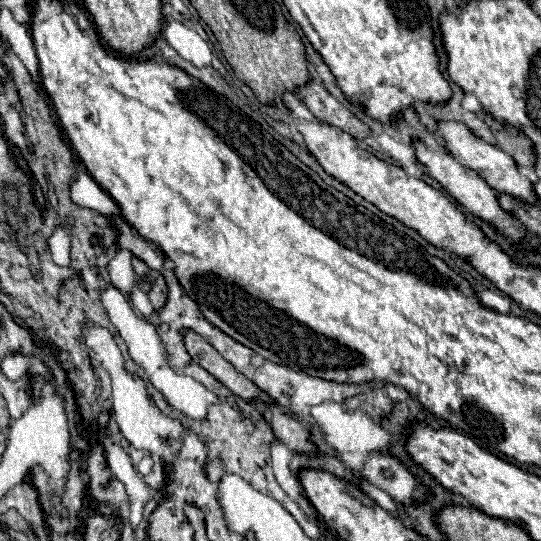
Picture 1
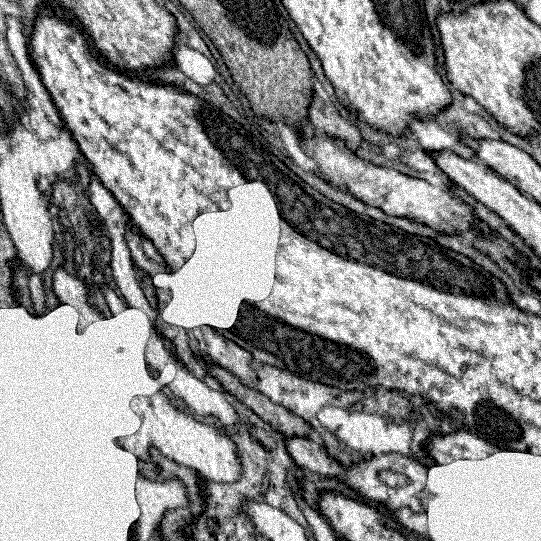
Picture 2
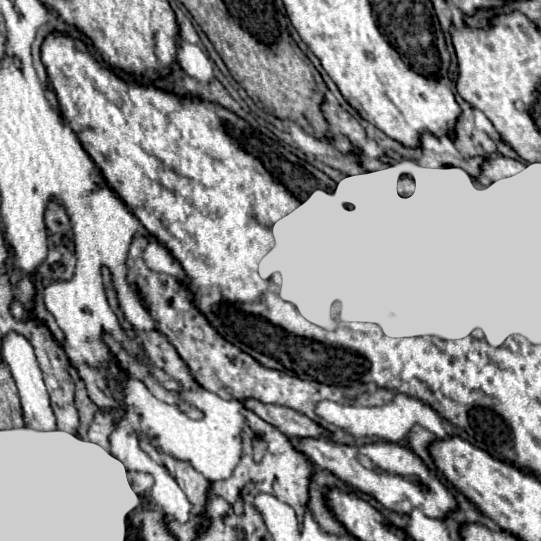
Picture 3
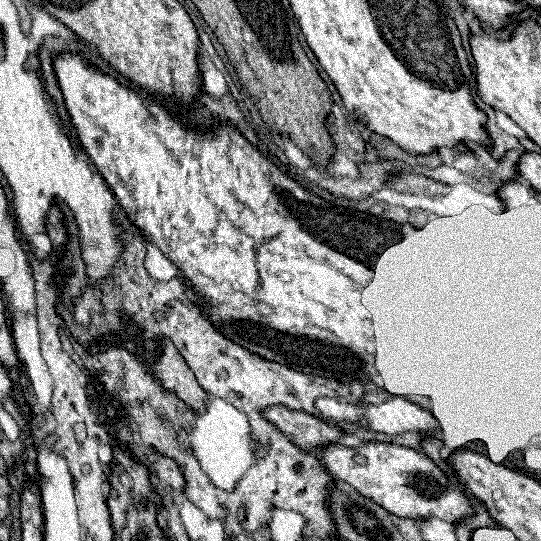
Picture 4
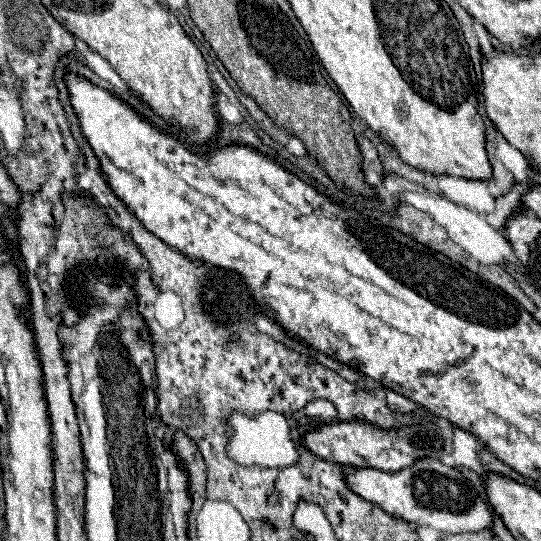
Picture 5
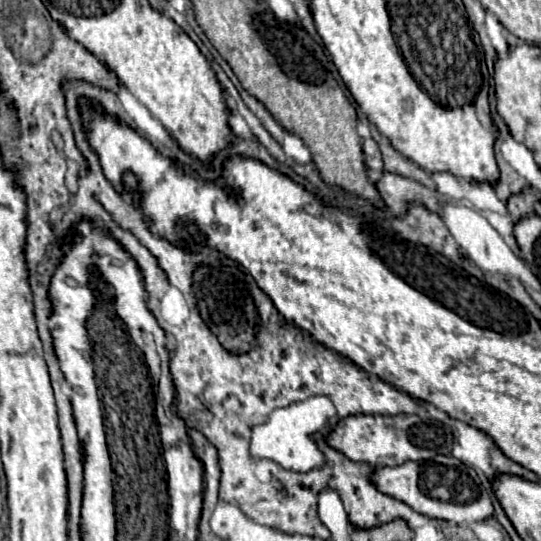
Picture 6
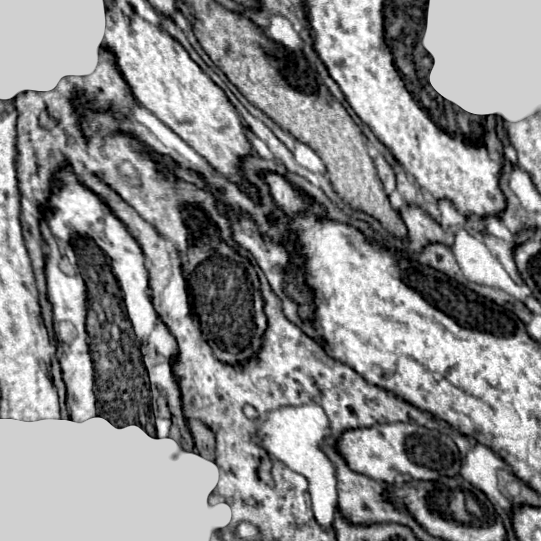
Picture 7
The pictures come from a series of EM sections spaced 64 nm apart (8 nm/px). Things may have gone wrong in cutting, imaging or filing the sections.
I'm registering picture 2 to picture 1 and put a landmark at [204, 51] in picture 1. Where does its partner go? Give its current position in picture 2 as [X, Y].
[205, 65]

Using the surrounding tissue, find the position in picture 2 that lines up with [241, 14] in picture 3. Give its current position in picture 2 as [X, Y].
[249, 25]

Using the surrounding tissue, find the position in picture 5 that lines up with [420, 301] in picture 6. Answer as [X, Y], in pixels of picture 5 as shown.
[423, 302]

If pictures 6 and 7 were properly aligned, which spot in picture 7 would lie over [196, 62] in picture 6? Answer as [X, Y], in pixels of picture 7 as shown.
[190, 69]

